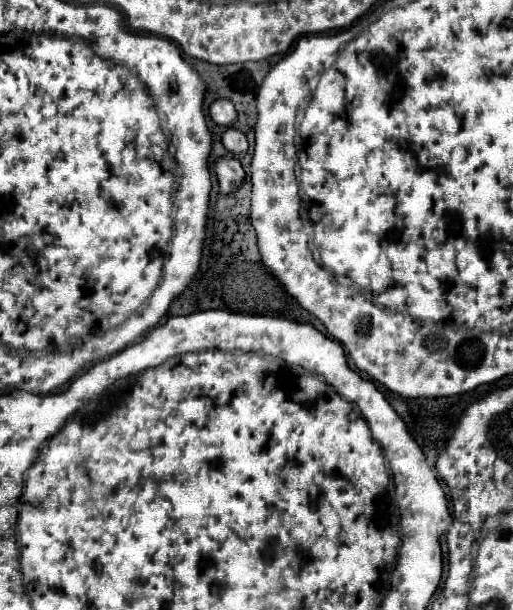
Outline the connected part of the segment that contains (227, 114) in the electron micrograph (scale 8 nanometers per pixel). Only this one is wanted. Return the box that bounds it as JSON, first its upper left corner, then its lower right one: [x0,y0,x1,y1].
[209,100,237,126]

